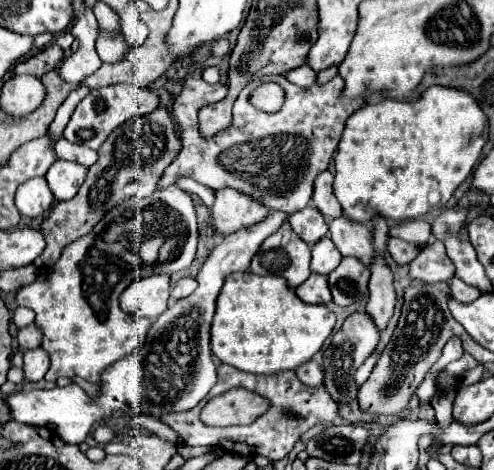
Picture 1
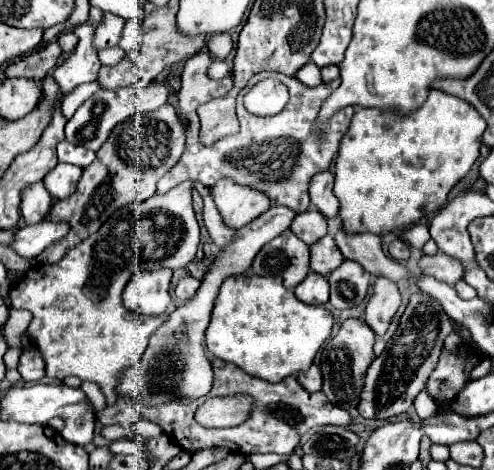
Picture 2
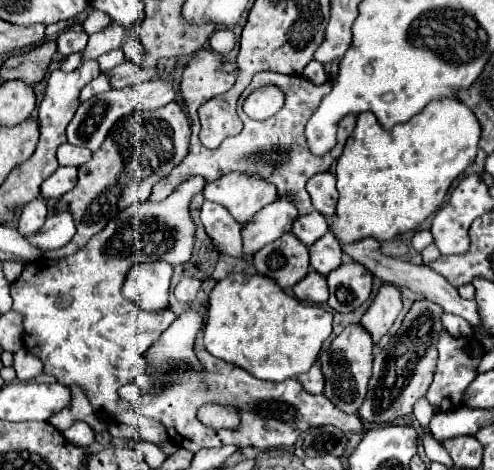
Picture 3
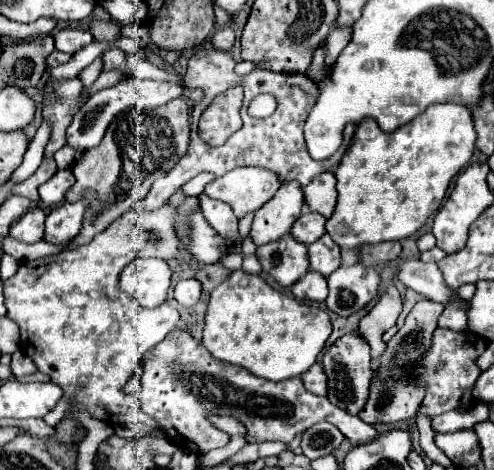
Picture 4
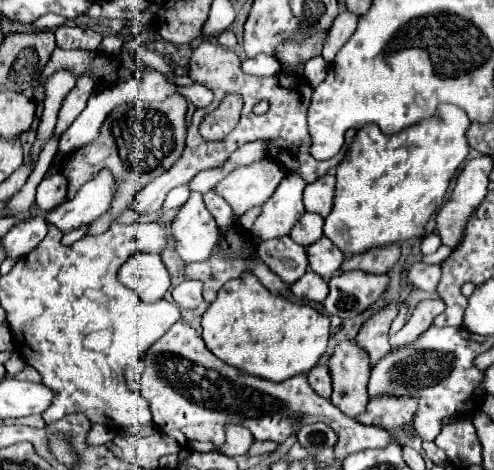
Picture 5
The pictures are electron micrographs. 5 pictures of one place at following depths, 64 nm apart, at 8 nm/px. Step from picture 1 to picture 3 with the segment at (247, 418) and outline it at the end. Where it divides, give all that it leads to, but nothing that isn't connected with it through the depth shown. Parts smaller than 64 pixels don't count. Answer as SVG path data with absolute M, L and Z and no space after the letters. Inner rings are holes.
M204 404L198 410L198 420L212 428L236 428L240 424L240 410L222 404Z

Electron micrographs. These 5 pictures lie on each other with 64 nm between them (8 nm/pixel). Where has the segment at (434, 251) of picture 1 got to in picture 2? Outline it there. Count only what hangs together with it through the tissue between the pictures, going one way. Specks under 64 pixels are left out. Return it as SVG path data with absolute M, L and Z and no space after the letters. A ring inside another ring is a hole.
M440 250L434 256L422 254L422 258L418 262L418 268L420 268L420 274L432 276L432 278L436 278L440 282L446 282L446 284L456 284L458 280L462 280L460 262L450 258Z

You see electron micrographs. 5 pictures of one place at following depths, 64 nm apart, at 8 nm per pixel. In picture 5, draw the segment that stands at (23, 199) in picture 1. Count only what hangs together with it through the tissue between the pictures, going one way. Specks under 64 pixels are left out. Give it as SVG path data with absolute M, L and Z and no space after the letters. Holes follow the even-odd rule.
M28 216L26 220L22 220L20 224L16 224L2 240L4 248L6 248L6 256L20 260L22 256L26 256L28 252L32 252L46 236L48 226L46 220L42 216Z

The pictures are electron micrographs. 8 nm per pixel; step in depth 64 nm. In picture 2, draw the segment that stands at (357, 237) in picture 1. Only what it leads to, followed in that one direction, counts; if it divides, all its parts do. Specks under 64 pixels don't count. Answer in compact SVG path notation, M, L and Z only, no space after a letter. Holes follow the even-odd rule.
M338 228L334 240L344 258L362 264L372 276L386 276L394 282L408 276L408 270L400 262L384 256L380 236L376 234L348 234L344 228Z

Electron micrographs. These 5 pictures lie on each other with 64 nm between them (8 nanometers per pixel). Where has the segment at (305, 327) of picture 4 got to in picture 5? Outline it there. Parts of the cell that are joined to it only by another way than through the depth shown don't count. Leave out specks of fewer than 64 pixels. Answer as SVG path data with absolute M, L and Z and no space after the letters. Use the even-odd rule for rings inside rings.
M244 272L218 290L216 300L202 316L202 328L202 340L208 350L226 364L258 378L284 382L316 366L328 344L330 318L306 304L296 304L280 294L272 294L256 276ZM266 322L272 324L268 326ZM300 324L306 324L306 328L300 328Z

